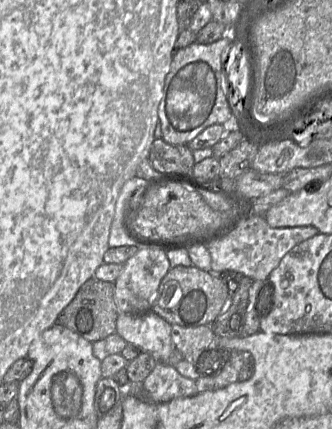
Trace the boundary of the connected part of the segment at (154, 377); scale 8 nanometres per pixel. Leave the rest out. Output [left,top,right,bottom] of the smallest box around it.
[141,363,198,402]

